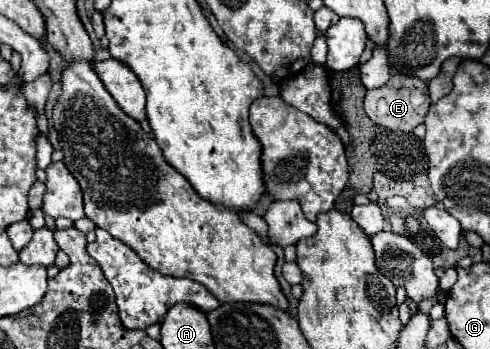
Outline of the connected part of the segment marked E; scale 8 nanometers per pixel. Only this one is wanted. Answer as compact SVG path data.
M392 75L390 81L380 87L366 93L364 99L366 115L376 123L382 125L388 131L412 131L416 125L420 125L426 117L426 83L416 77L406 75Z

